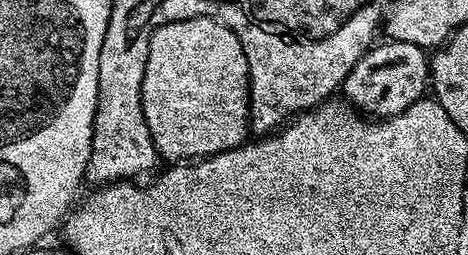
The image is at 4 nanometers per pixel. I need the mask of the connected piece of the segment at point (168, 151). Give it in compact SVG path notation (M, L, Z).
M188 16L182 21L159 26L151 34L150 50L143 69L142 109L151 141L163 160L170 159L168 161L172 163L194 161L241 146L250 135L250 103L249 62L245 49L224 23L204 16Z

